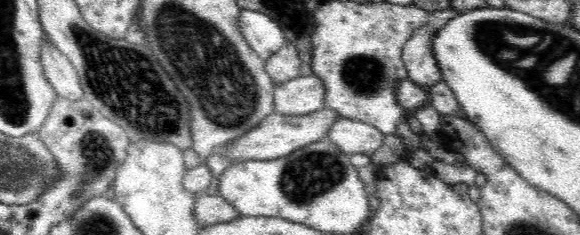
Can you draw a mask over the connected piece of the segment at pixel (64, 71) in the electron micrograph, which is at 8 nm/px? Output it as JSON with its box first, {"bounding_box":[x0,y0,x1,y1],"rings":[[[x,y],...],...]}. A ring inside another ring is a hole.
{"bounding_box":[40,38,84,101],"rings":[[[47,38],[40,46],[43,74],[59,97],[77,101],[84,97],[77,71],[59,49]]]}

